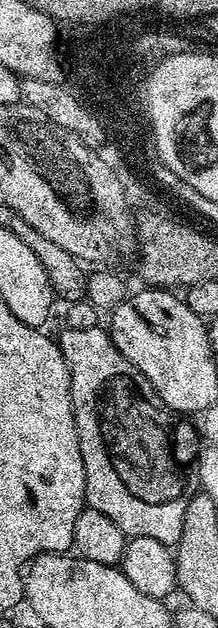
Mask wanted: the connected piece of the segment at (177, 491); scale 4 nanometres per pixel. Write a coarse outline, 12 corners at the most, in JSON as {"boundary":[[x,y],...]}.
{"boundary":[[62,328],[85,504],[176,546],[199,429]]}

